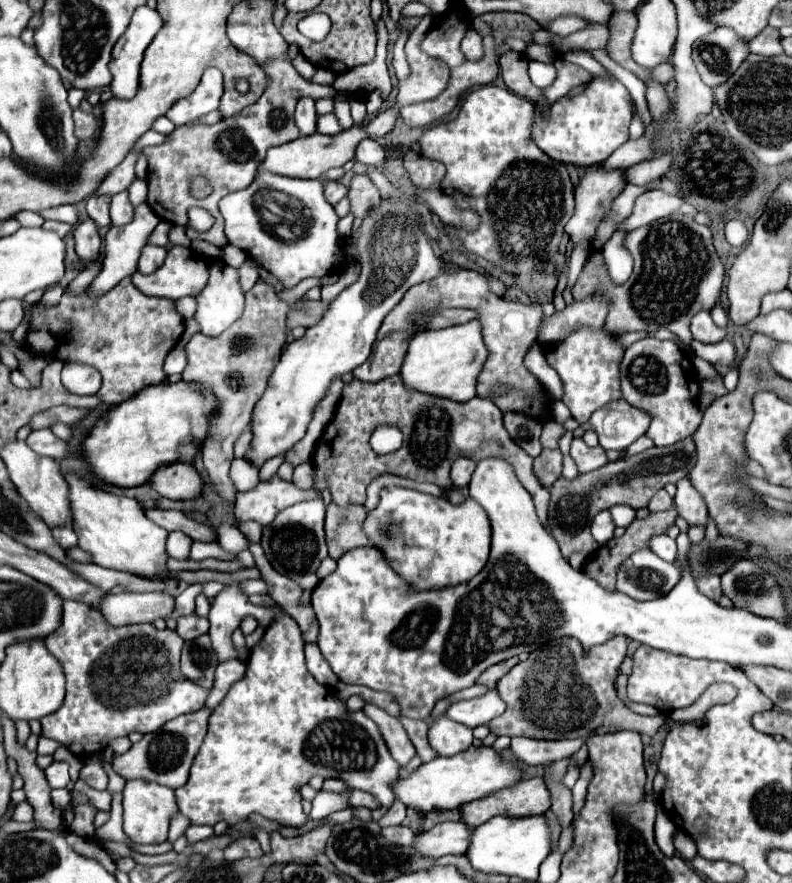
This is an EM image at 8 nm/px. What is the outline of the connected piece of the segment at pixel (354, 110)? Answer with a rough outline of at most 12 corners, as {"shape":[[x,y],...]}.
{"shape":[[349,95],[355,125],[363,125],[365,101]]}

